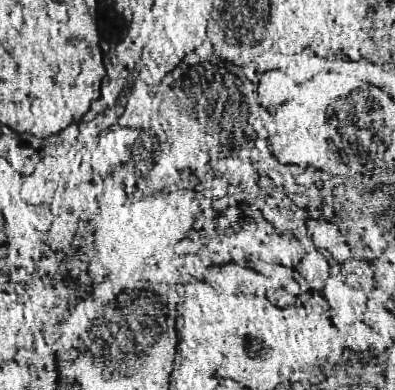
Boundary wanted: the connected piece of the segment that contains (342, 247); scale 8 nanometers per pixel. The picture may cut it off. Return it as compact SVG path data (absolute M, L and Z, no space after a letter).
M342 240L342 242L338 242L334 248L330 248L328 254L330 254L336 262L344 262L344 260L350 258L350 248L348 248L348 244Z

